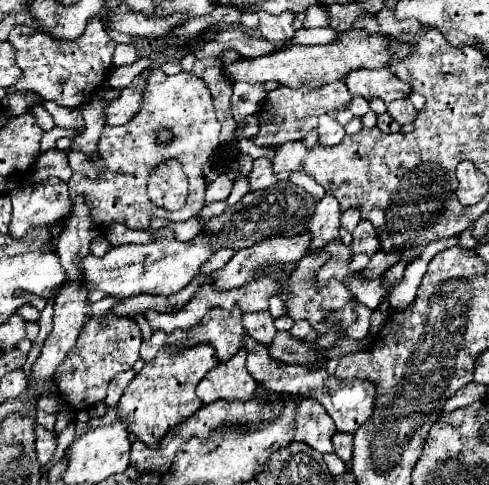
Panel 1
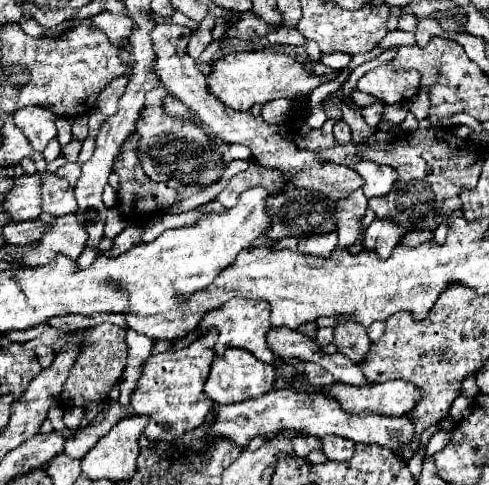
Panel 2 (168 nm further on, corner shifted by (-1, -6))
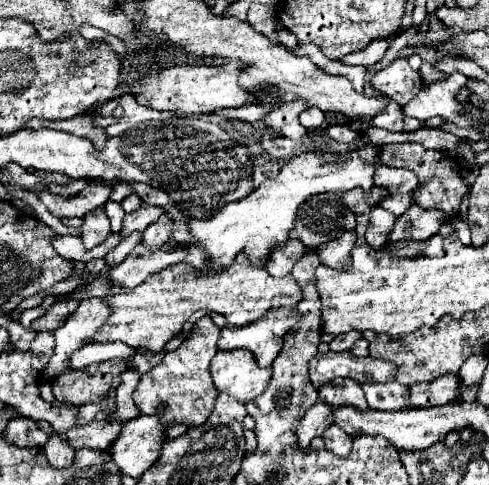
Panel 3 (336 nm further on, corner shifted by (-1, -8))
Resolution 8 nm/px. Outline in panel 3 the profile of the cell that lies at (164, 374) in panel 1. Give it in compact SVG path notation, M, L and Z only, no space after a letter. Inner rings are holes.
M203 316L197 322L191 336L177 350L167 352L157 366L153 366L147 374L141 374L141 382L133 392L133 400L141 410L141 414L155 416L163 406L161 422L165 428L171 428L175 424L197 428L205 424L217 398L217 390L209 374L209 362L217 354L217 340L219 340L219 328L209 316Z

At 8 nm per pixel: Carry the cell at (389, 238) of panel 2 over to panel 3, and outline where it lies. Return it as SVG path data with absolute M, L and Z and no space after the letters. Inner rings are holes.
M413 204L405 214L395 218L395 226L389 232L389 242L397 240L427 240L439 232L441 222L449 222L451 216L437 210L423 210Z

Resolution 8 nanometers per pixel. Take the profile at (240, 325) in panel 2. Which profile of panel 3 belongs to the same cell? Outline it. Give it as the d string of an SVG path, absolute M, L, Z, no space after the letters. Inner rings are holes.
M269 308L259 320L243 328L225 326L221 328L221 334L219 334L219 350L247 348L255 354L257 364L261 368L267 368L277 358L283 344L283 336L293 332L293 326L299 320L299 316L301 314L297 310ZM229 336L231 336L231 342L229 342Z

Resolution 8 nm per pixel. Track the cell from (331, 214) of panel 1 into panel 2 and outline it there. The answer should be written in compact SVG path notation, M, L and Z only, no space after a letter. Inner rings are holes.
M355 190L349 198L337 202L337 234L339 234L339 248L347 248L355 242L363 242L363 226L361 220L365 216L367 196L363 190Z

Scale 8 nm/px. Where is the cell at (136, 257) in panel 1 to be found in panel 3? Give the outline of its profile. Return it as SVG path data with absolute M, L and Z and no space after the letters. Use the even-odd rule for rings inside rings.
M311 152L299 154L291 158L287 164L281 166L281 172L275 178L265 180L259 188L255 188L249 196L237 202L227 202L217 214L197 220L189 218L187 226L191 232L189 242L175 242L175 248L185 250L189 264L195 272L209 274L209 272L223 272L235 262L239 252L245 252L251 260L267 260L271 248L281 244L289 238L289 230L295 222L295 212L299 204L309 198L311 194L321 192L347 192L355 186L369 190L373 186L373 166L363 162L357 152L347 154L347 162L343 166L333 164L333 156L317 156ZM209 256L209 258L207 258Z

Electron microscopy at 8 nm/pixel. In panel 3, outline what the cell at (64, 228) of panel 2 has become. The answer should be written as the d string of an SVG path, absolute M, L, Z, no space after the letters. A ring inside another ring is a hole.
M97 208L89 214L83 216L83 224L79 226L79 236L81 236L81 242L85 244L87 250L91 250L93 246L97 246L99 242L103 242L109 234L111 234L111 228L109 228L109 218L105 214L105 210Z

